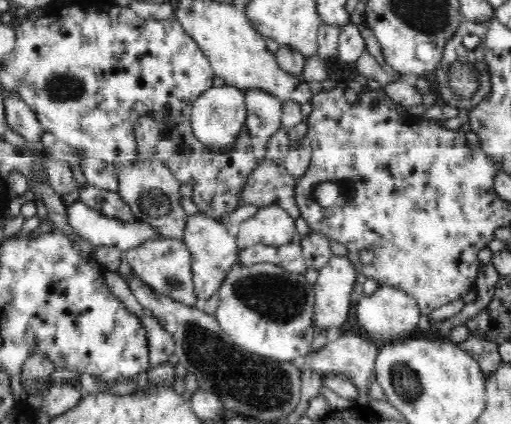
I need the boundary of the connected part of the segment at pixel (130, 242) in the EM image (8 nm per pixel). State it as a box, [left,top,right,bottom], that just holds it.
[66,201,158,251]

